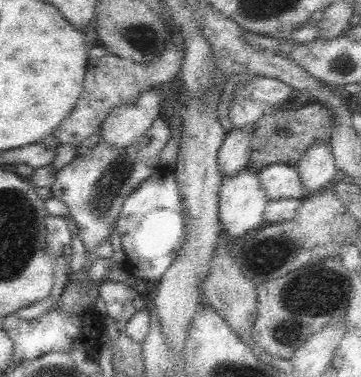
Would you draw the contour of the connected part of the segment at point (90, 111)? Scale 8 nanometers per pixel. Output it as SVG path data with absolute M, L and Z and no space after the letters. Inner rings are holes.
M169 40L161 55L148 62L135 63L129 58L111 53L100 58L89 57L81 95L71 113L53 130L53 136L60 144L77 147L85 138L99 130L114 107L134 102L139 94L157 88L161 83L167 83L177 76L180 73L183 53L183 50L179 50Z

